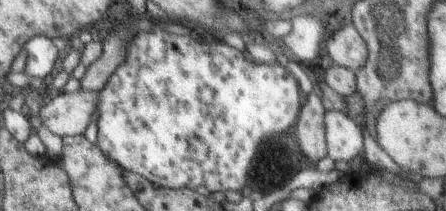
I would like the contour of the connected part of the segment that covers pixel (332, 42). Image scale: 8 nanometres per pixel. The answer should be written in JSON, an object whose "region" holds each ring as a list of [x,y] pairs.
{"region":[[[352,24],[339,28],[324,42],[323,56],[337,66],[354,72],[365,64],[367,47]]]}

